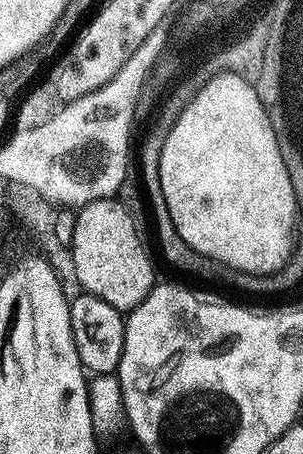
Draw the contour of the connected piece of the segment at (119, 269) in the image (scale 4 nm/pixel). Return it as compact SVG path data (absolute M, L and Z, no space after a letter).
M114 197L94 199L77 212L72 244L74 275L82 286L79 288L85 294L100 297L117 311L129 313L140 305L140 301L144 301L144 297L148 297L150 290L156 286L156 278L154 279L154 267L150 264L150 255L146 252L141 237L138 236L138 227L134 224L133 217L126 212L125 205L117 203L116 199Z

